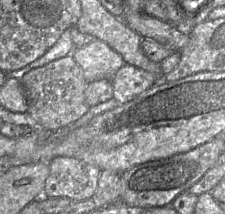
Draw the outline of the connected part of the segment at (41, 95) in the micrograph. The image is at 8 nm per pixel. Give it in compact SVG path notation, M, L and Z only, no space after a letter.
M72 55L28 71L20 79L20 84L27 103L26 113L43 129L56 130L66 127L90 108L84 94L87 83Z

